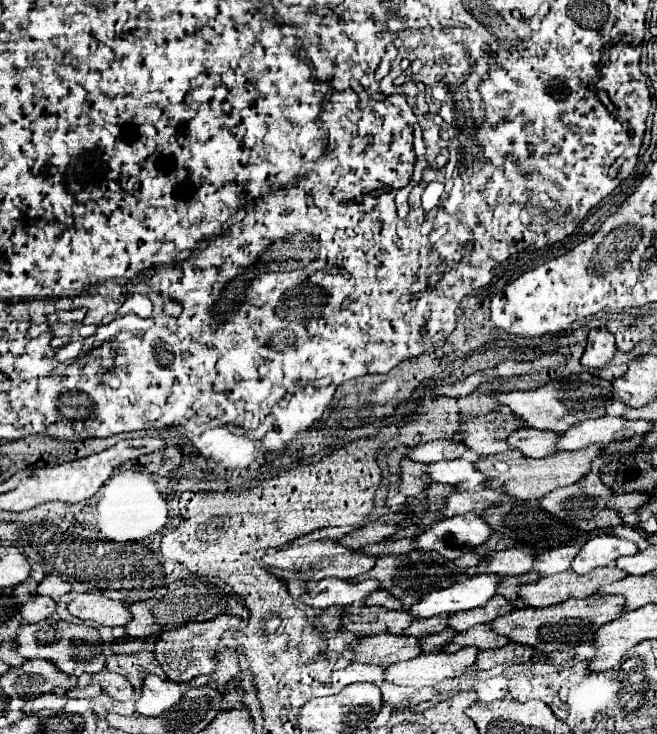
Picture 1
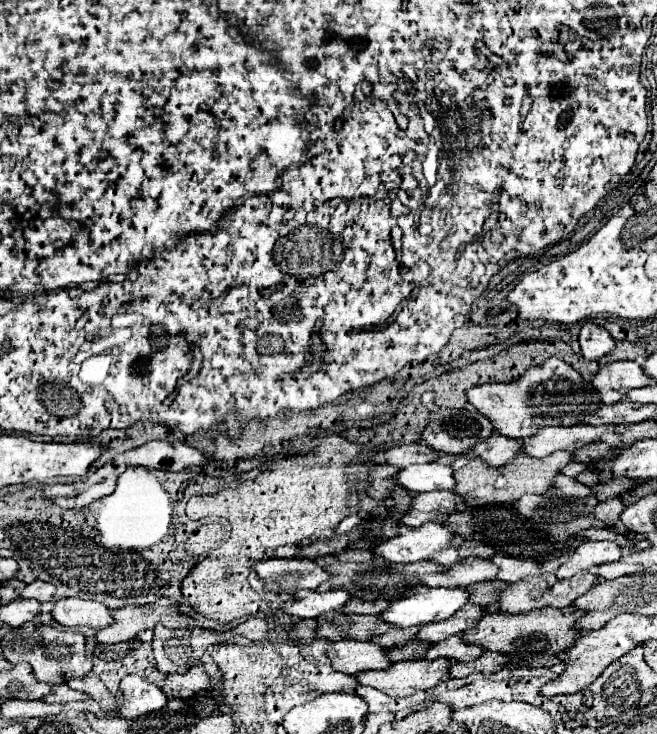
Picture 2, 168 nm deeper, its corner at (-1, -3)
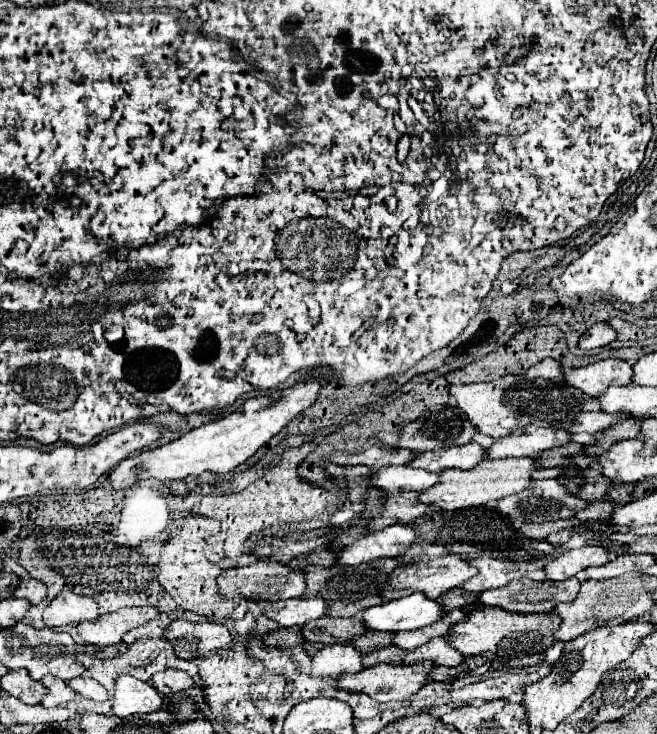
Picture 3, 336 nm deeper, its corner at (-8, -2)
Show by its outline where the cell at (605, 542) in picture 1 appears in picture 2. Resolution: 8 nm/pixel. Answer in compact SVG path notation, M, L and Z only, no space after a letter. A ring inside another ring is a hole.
M582 542L572 558L556 570L558 578L572 578L578 572L586 572L592 566L600 566L606 562L616 562L622 558L622 548L614 542Z

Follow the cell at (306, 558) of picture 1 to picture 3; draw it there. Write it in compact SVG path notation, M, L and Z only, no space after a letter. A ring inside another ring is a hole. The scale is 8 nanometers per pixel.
M257 561L253 565L221 571L221 575L217 577L217 587L221 597L225 599L243 597L251 601L281 601L281 599L301 597L305 591L305 577L299 569L289 569L287 565L275 561Z

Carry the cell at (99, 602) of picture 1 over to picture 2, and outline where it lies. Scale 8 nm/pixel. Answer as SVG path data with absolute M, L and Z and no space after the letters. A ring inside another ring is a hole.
M62 598L54 604L52 616L62 626L92 626L92 628L108 628L114 618L110 608L102 602L82 600L82 598Z

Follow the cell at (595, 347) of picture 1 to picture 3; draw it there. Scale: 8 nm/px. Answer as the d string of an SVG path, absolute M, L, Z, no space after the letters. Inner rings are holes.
M595 323L589 331L585 331L579 339L579 349L599 349L607 347L611 341L617 339L615 329L609 323Z

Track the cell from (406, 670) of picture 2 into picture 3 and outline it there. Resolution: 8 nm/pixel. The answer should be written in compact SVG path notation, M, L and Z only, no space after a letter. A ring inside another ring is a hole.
M377 663L353 675L339 675L335 687L339 691L365 693L375 701L397 701L417 693L425 681L427 671L421 665Z

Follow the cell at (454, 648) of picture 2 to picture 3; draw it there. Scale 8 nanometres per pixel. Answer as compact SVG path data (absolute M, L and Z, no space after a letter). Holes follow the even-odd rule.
M435 637L431 641L427 641L425 645L409 651L401 663L403 665L411 665L417 659L425 659L431 661L433 665L443 665L443 667L457 667L459 663L463 663L465 657L461 657L453 647L447 647L447 643L443 643L443 637Z

